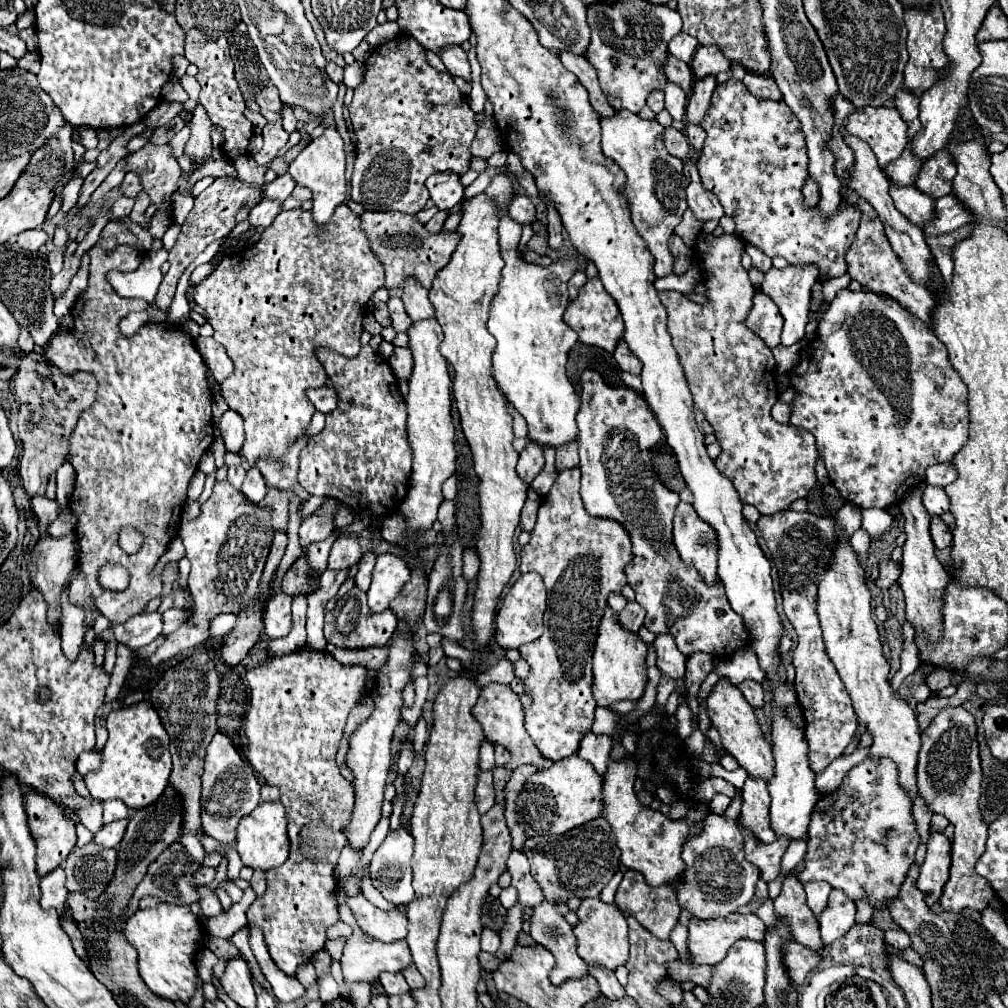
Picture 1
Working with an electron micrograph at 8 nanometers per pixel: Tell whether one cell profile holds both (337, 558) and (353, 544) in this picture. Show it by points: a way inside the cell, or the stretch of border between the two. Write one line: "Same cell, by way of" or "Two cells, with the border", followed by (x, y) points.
Same cell, by way of (345, 551)

